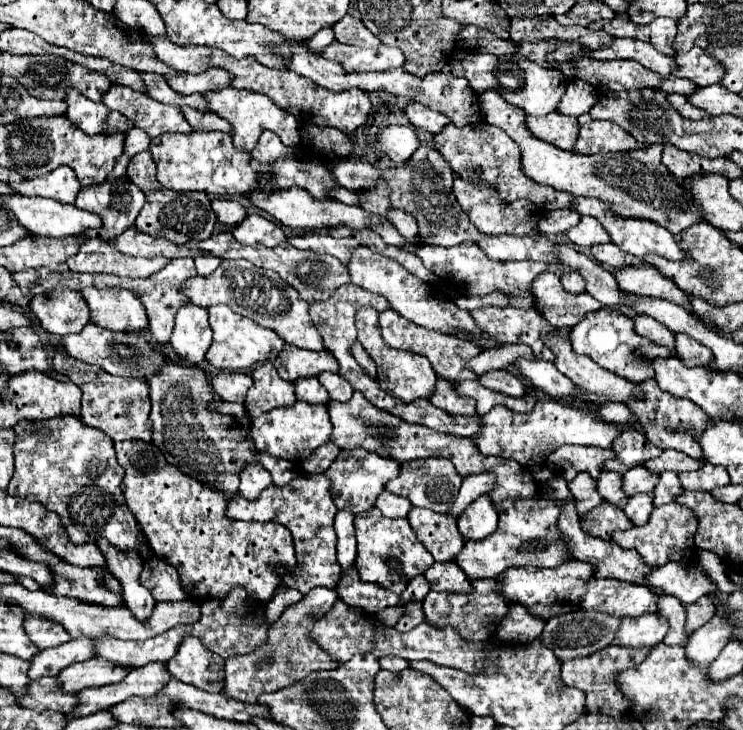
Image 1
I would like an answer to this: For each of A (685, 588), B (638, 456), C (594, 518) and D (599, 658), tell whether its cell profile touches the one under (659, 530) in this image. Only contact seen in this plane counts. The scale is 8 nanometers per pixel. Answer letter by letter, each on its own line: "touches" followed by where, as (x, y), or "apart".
A: touches (670, 561)
B: apart
C: touches (621, 530)
D: apart

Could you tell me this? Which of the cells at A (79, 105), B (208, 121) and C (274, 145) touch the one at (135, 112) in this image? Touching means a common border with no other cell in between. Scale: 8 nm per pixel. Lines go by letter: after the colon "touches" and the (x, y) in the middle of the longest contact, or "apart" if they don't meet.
A: touches (119, 112)
B: touches (186, 119)
C: touches (172, 132)

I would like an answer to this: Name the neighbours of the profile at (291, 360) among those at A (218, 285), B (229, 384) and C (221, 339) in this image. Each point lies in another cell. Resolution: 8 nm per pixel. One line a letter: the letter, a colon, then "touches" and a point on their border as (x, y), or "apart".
A: touches (304, 348)
B: apart
C: touches (279, 353)

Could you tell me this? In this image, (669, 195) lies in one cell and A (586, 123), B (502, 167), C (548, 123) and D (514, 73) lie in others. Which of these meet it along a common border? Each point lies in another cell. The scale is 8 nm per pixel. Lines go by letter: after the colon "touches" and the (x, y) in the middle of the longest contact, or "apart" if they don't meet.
A: touches (604, 152)
B: touches (520, 160)
C: touches (541, 139)
D: touches (505, 100)

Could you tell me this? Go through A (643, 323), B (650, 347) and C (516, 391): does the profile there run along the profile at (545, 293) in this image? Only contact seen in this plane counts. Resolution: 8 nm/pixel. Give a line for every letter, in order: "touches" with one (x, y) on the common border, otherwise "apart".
A: apart
B: touches (585, 315)
C: apart

